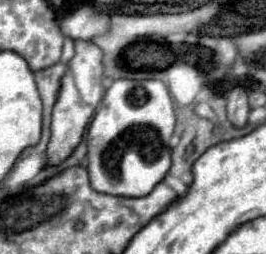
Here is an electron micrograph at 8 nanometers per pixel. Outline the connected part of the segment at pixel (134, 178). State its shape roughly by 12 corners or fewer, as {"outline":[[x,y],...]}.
{"outline":[[116,79],[88,129],[94,191],[146,197],[170,169],[172,97]]}

